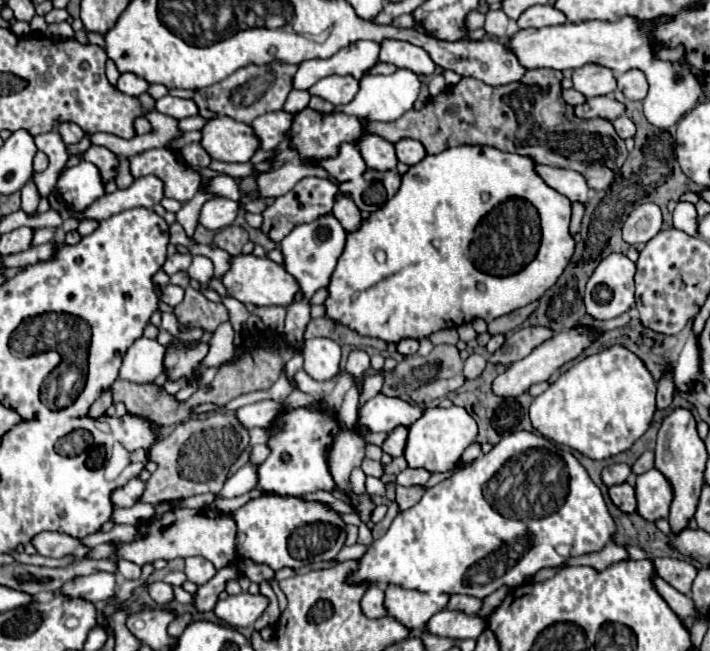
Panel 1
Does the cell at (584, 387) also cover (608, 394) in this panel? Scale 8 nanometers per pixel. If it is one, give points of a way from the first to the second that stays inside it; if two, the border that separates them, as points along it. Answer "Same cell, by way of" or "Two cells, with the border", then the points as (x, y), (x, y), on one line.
Same cell, by way of (596, 385)

